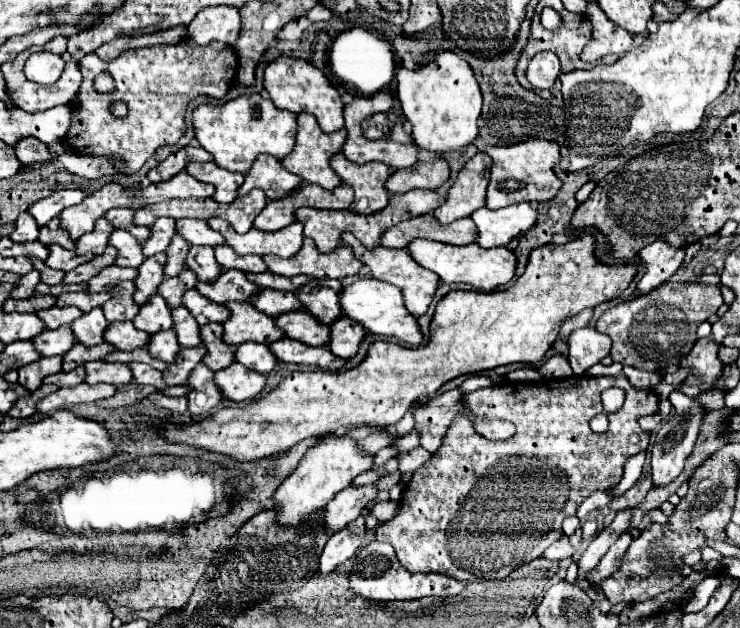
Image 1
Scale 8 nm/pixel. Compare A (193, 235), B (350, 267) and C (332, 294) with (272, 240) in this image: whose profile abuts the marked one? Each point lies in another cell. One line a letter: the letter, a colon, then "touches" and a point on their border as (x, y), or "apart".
A: touches (217, 231)
B: touches (295, 254)
C: apart

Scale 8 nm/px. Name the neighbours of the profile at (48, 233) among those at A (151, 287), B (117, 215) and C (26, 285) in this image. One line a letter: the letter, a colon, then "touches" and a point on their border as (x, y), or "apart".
A: apart
B: apart
C: apart

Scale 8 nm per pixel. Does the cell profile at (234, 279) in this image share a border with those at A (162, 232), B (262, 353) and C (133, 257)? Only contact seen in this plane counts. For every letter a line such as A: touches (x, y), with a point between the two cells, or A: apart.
A: apart
B: apart
C: apart

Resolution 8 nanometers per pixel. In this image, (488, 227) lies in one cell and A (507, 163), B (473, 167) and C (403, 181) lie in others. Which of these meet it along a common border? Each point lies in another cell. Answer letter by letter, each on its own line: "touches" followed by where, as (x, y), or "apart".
A: touches (509, 206)
B: touches (477, 210)
C: apart

